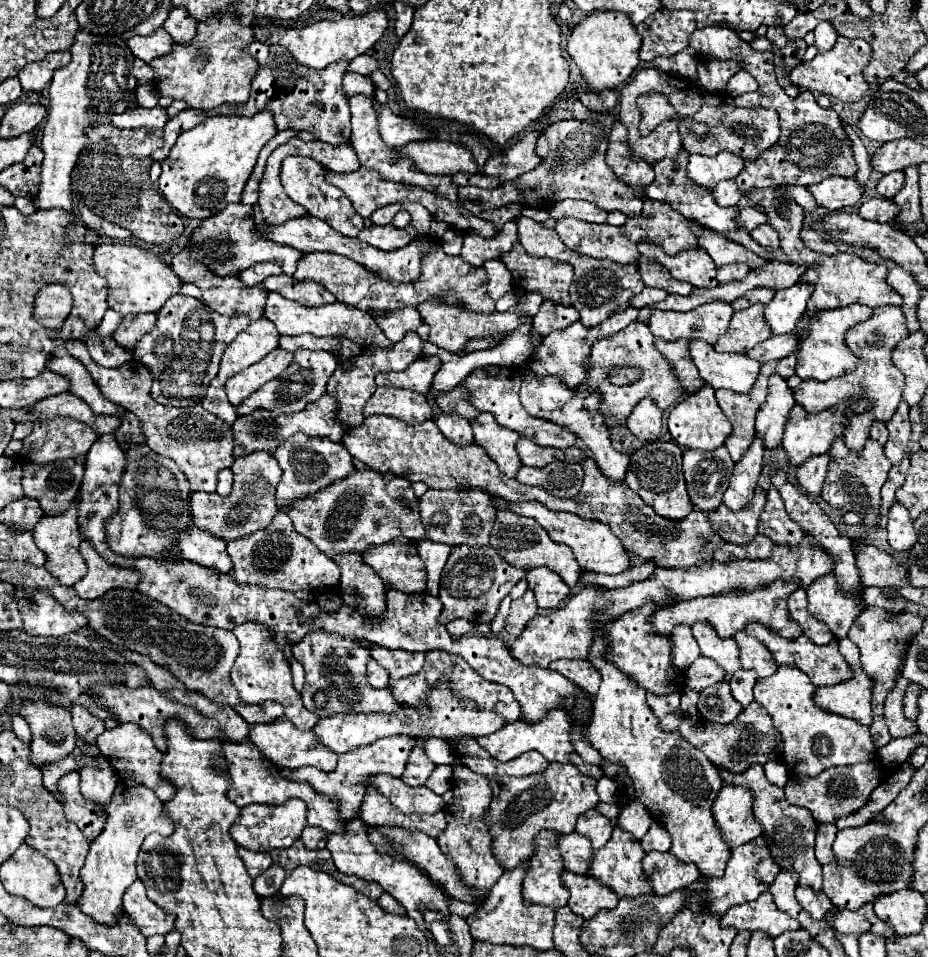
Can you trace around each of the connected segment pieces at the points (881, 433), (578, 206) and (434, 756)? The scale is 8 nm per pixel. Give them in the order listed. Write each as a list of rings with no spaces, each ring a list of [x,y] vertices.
[[[874,420],[874,422],[872,422],[872,428],[870,428],[870,436],[872,436],[874,440],[878,440],[880,444],[886,444],[886,440],[888,440],[888,430],[886,430],[884,422]]]
[[[560,200],[548,210],[548,214],[550,214],[550,218],[556,218],[556,220],[572,216],[572,218],[592,222],[592,224],[604,224],[608,218],[608,212],[604,212],[598,206],[592,206],[590,202],[584,202],[584,200]]]
[[[426,738],[424,740],[426,744],[426,754],[428,758],[434,762],[434,764],[452,764],[454,762],[454,756],[450,754],[450,748],[448,748],[448,742],[440,740],[440,738]]]

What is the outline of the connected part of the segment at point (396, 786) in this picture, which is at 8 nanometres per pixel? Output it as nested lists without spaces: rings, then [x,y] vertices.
[[[376,774],[368,780],[376,784],[376,788],[402,812],[406,814],[432,814],[444,808],[442,798],[432,798],[432,790],[426,786],[410,788],[400,778],[392,778],[390,774]]]

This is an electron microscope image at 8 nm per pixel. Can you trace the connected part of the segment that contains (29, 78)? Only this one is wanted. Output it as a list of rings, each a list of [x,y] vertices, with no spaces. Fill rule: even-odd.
[[[70,50],[52,52],[40,62],[30,62],[18,74],[18,78],[22,82],[22,88],[24,90],[36,90],[36,92],[44,90],[50,84],[54,70],[60,68],[60,66],[66,66],[68,62],[70,62]]]

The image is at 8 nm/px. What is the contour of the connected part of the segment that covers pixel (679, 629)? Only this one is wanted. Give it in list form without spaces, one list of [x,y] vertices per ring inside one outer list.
[[[676,626],[672,630],[672,640],[674,640],[674,664],[680,670],[686,670],[686,666],[690,666],[694,658],[700,654],[692,630],[688,626]]]

